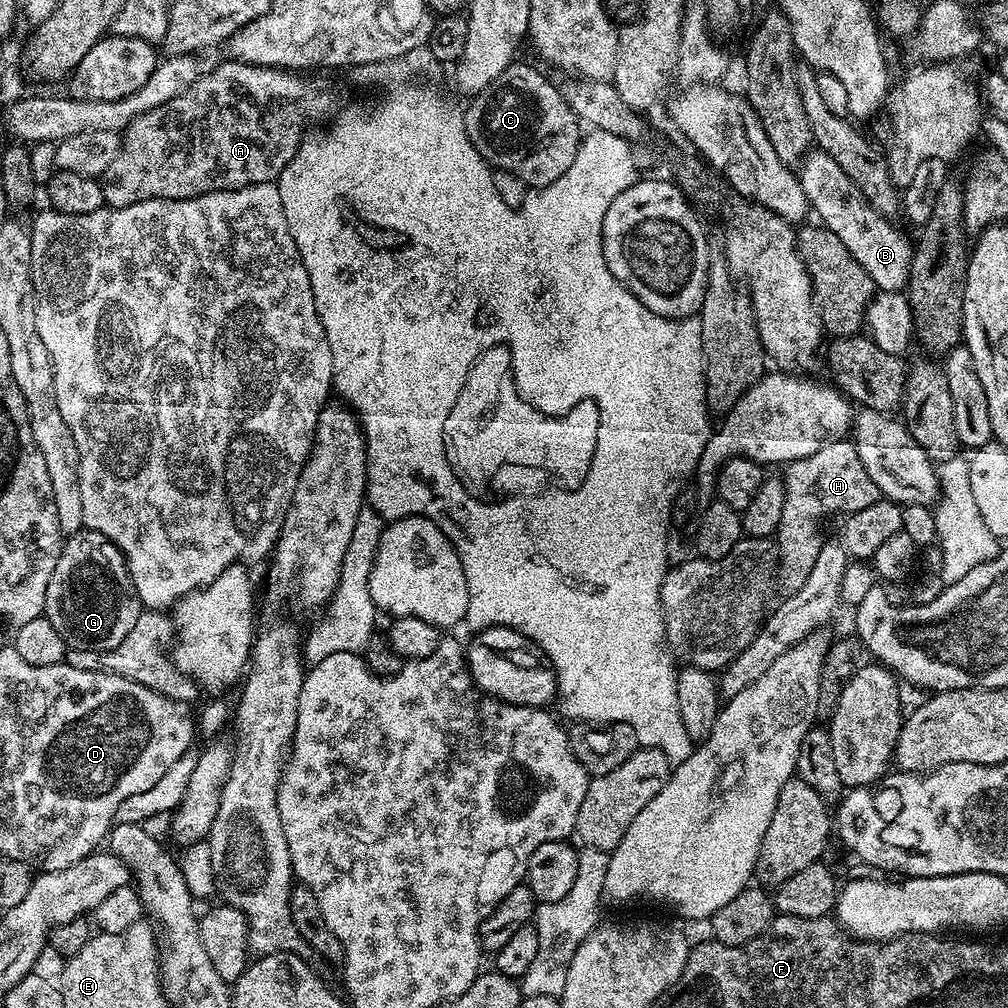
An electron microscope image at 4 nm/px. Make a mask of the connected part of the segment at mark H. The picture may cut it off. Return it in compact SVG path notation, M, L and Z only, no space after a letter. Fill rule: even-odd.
M848 438L830 439L816 453L789 463L784 470L782 479L786 490L786 506L782 506L782 522L774 537L774 543L778 549L778 560L781 565L812 565L818 558L822 545L822 540L819 539L820 523L827 516L832 516L835 512L844 512L843 514L858 512L881 499L878 486L874 486L870 474L866 474L866 466L862 466L862 458L858 458L855 443Z

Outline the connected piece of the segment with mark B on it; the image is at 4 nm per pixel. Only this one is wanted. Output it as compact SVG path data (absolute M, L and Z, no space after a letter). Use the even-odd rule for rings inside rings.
M819 150L809 151L808 155L798 165L800 185L808 199L808 207L814 213L815 219L824 227L834 230L842 241L842 246L850 250L850 254L870 274L877 289L882 292L903 293L908 287L910 266L912 265L913 241L907 240L893 221L887 216L878 214L866 202L864 195L842 174L842 166L830 158L830 154Z

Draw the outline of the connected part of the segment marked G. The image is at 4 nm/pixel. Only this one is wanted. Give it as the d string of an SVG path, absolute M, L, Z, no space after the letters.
M84 528L67 537L61 543L58 566L54 566L54 574L50 574L50 586L46 586L46 602L44 603L44 617L54 624L69 649L94 650L95 652L109 652L130 634L134 622L138 622L138 614L142 605L134 582L128 573L128 563L124 561L124 554L120 547L106 534L98 534L94 530Z

